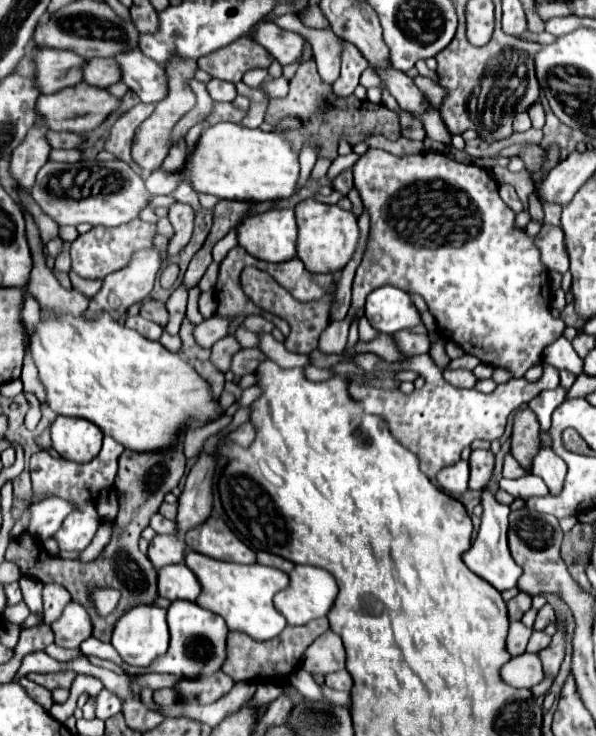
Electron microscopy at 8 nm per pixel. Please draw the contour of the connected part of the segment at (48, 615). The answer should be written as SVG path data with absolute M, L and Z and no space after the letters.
M46 583L44 585L42 601L44 601L44 621L48 625L60 617L68 599L70 599L70 593L62 585L56 585L56 583Z

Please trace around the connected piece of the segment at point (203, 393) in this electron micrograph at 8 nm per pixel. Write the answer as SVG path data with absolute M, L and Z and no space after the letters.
M40 311L40 321L30 337L30 355L38 367L38 377L46 389L46 405L68 417L82 417L102 429L104 435L114 437L132 451L162 451L174 443L176 433L192 419L212 421L218 417L218 401L212 401L208 383L194 371L192 365L182 361L178 353L168 351L158 341L142 337L138 331L110 319L106 311L100 317L86 319L72 313Z

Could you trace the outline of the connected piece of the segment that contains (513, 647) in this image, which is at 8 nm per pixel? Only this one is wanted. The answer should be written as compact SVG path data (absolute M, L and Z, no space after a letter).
M516 621L516 623L510 623L510 631L508 631L508 639L506 639L506 645L508 645L508 653L512 657L516 655L522 655L526 651L526 643L532 635L532 629L524 627L524 623Z

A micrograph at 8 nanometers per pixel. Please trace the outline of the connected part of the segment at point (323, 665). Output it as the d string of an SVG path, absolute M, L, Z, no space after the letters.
M328 629L306 649L306 671L312 675L328 675L344 669L344 643Z

